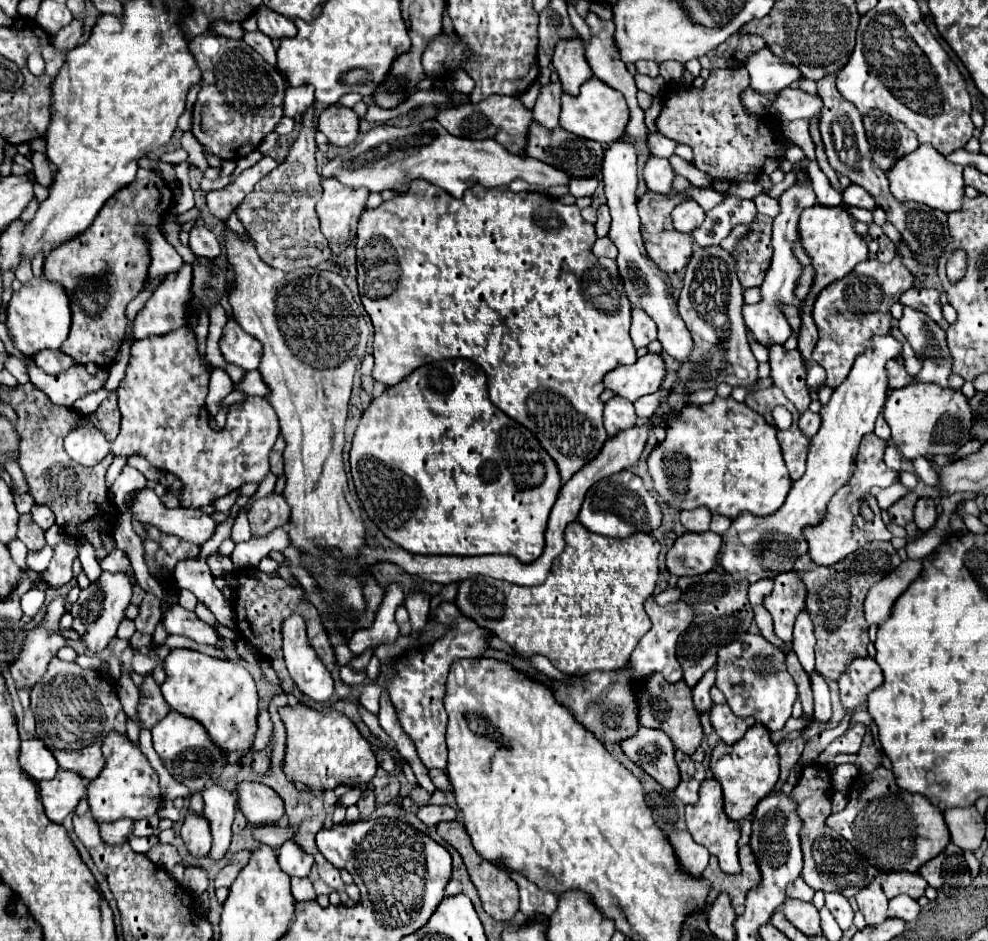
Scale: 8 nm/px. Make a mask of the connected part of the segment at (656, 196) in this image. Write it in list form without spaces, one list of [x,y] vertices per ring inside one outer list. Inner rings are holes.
[[[646,191],[644,197],[640,199],[638,203],[638,213],[640,213],[640,219],[642,219],[642,237],[644,237],[644,247],[650,255],[650,259],[664,271],[664,273],[678,273],[680,269],[686,267],[690,255],[692,255],[692,237],[690,235],[684,235],[684,233],[678,233],[674,227],[672,227],[672,219],[670,219],[670,211],[676,207],[676,203],[684,201],[688,197],[684,195],[678,195],[678,197],[664,197],[660,193],[652,193],[652,191]]]

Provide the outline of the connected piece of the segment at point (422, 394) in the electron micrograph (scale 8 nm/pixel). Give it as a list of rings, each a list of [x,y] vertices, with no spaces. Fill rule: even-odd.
[[[446,359],[446,361],[426,363],[424,367],[412,371],[412,375],[402,379],[396,387],[388,387],[380,397],[372,399],[354,433],[354,441],[352,441],[352,449],[350,449],[350,467],[352,467],[352,479],[356,485],[358,499],[362,501],[368,517],[398,547],[412,551],[412,553],[420,553],[420,555],[466,557],[466,555],[504,553],[504,555],[518,557],[522,563],[532,563],[544,551],[546,521],[548,521],[550,509],[558,497],[558,491],[562,487],[560,475],[558,475],[558,469],[556,469],[556,463],[552,461],[552,457],[540,447],[536,437],[526,427],[518,425],[514,419],[510,419],[498,407],[492,405],[492,401],[488,399],[488,385],[486,385],[484,371],[468,359]]]

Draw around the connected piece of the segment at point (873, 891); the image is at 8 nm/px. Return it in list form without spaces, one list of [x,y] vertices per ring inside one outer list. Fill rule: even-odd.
[[[872,881],[868,887],[864,887],[856,893],[856,903],[866,919],[866,925],[878,925],[888,919],[888,915],[886,915],[888,899],[876,881]]]

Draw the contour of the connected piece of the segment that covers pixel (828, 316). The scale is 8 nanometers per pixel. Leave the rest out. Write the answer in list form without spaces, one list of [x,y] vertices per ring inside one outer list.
[[[896,253],[896,257],[890,263],[880,263],[880,261],[864,261],[860,263],[852,273],[848,273],[844,279],[828,285],[816,299],[814,303],[814,321],[818,327],[818,343],[812,351],[812,359],[822,365],[826,369],[826,385],[828,387],[838,387],[850,373],[852,363],[858,355],[862,355],[864,351],[872,349],[872,339],[876,335],[888,335],[890,333],[890,321],[892,321],[892,313],[890,307],[900,299],[900,295],[908,289],[914,287],[914,277],[912,273],[902,265],[902,255]]]

